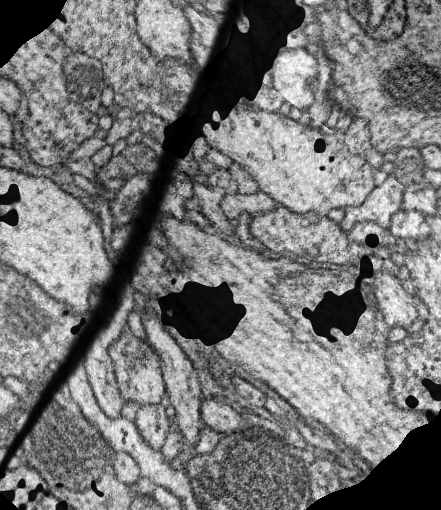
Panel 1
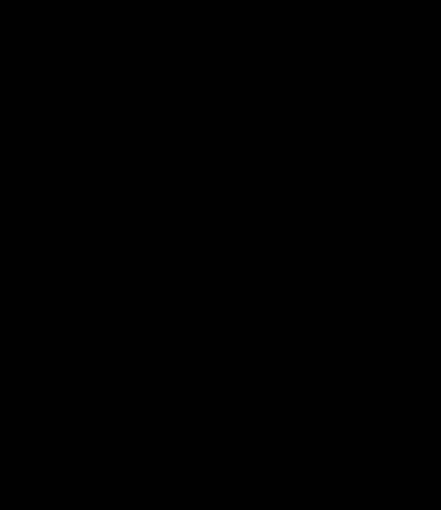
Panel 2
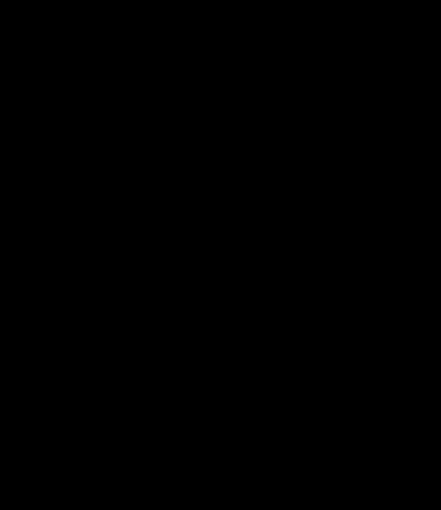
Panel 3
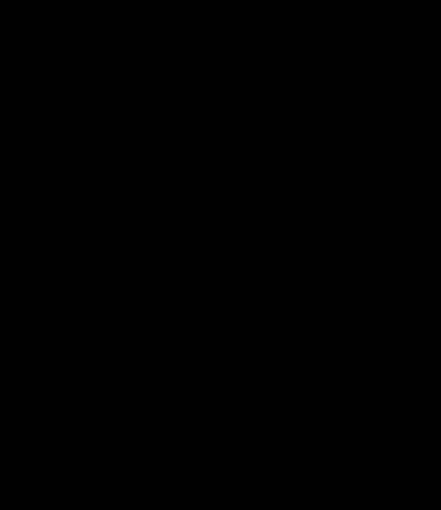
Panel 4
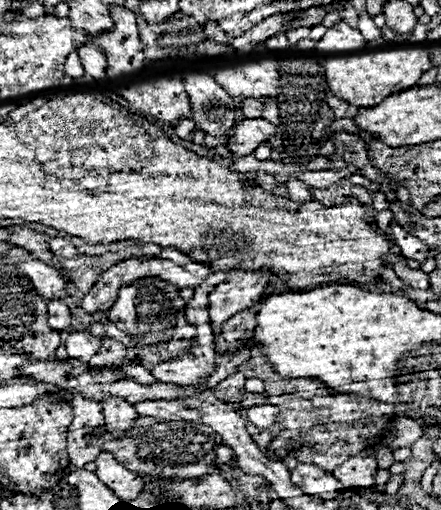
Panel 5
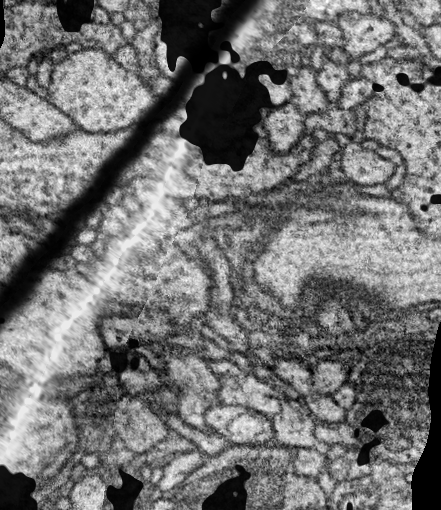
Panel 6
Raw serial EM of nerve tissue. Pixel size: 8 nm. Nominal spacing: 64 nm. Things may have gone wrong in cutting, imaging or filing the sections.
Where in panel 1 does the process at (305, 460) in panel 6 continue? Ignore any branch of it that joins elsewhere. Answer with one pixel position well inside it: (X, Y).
(126, 470)

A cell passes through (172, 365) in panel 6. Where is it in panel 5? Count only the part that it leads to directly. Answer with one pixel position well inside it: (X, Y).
(243, 289)

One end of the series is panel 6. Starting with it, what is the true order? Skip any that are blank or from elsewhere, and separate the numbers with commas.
6, 1, 5

